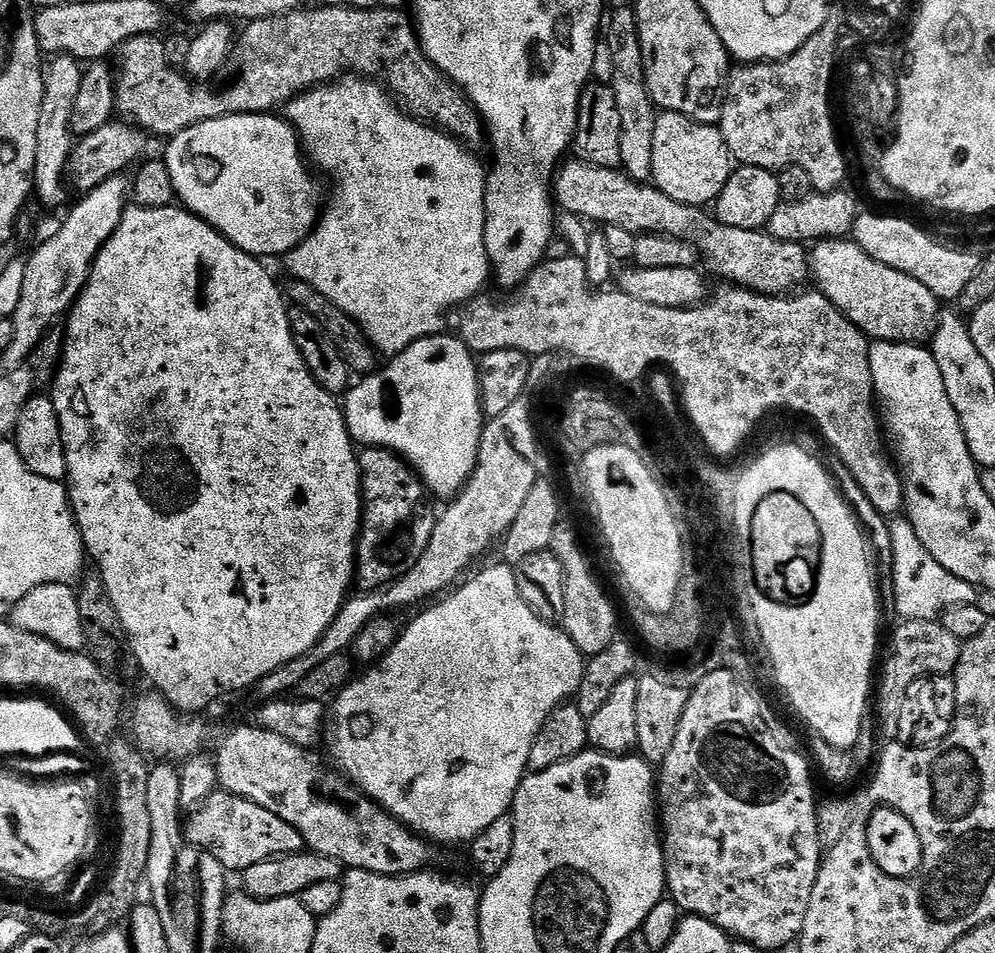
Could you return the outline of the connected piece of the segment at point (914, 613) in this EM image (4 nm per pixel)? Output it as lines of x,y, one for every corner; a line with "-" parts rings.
907,518
893,519
891,524
888,536
892,539
892,584
896,587
896,612
900,618
935,620
943,617
949,608
977,603
977,585
967,584
938,563
926,546
922,546
914,526

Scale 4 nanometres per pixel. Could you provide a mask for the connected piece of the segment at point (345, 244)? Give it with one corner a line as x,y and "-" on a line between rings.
348,74
333,83
322,84
319,88
309,88
307,92
301,92
299,96
288,101
286,119
296,129
296,135
300,137
307,159
317,169
320,167
332,179
332,197
329,200
327,197
320,223
286,257
288,268
292,271
291,275
297,280
314,286
314,290
326,294
326,298
330,298
334,306
350,314
350,318
354,318
354,322
358,322
360,328
367,334
369,342
377,353
384,355
385,352
385,357
397,356
399,352
427,336
441,335
445,331
444,315
451,308
459,309
469,300
475,300
485,291
484,283
490,280
490,265
484,237
486,168
485,165
484,168
480,165
480,160
476,157
477,153
461,144
455,136
449,136
431,123
421,122
415,116
409,116
407,111
377,81
361,78
356,74

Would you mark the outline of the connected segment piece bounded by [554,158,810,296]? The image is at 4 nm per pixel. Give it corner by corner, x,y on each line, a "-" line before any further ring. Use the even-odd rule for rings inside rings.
575,158
559,165
554,176
554,200
561,213
576,216
581,221
593,220
596,226
622,226
622,230
630,230
637,234
656,232
660,236
672,236
675,240
691,242
704,264
716,276
721,276
724,282
738,288
748,288
752,292
760,292
763,296
782,296
799,289
805,279
810,276
810,256
805,245
794,242
778,242
769,236
767,231
734,230
734,226
726,226
719,220
708,216
703,207
695,204
674,202
662,190
648,182
631,180
620,168
594,166
584,160

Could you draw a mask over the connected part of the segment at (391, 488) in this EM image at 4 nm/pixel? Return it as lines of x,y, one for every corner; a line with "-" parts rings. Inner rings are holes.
364,448
358,456
360,462
360,490
364,498
364,511
360,517
360,537
356,540
356,580
359,587
364,590
381,588
387,584
393,584
398,578
402,578
402,574
406,574
418,562
418,558
422,558
422,554
426,550
426,546
430,542
430,538
434,534
434,526
438,519
437,509
432,509
433,501
430,499
430,493
424,487
423,480
412,471
412,468
404,459
397,456
396,453
386,450
385,448

